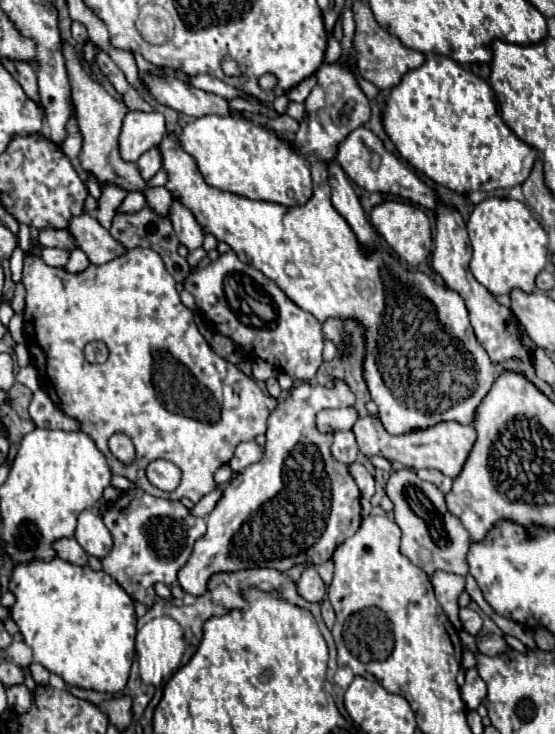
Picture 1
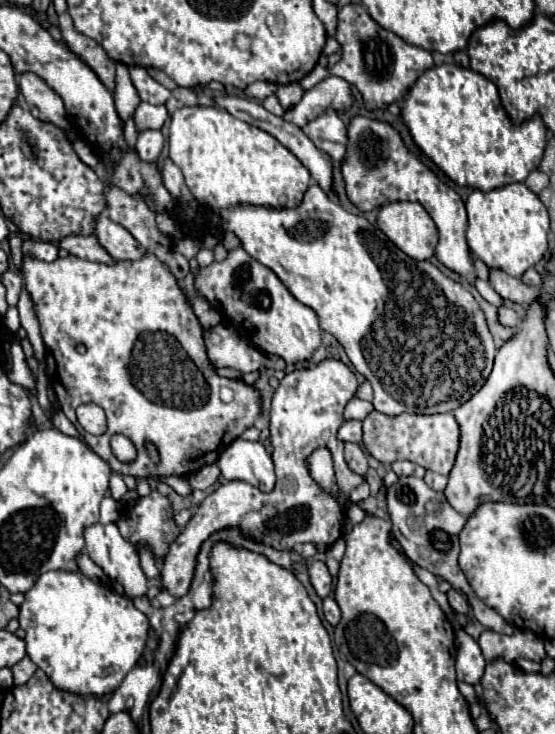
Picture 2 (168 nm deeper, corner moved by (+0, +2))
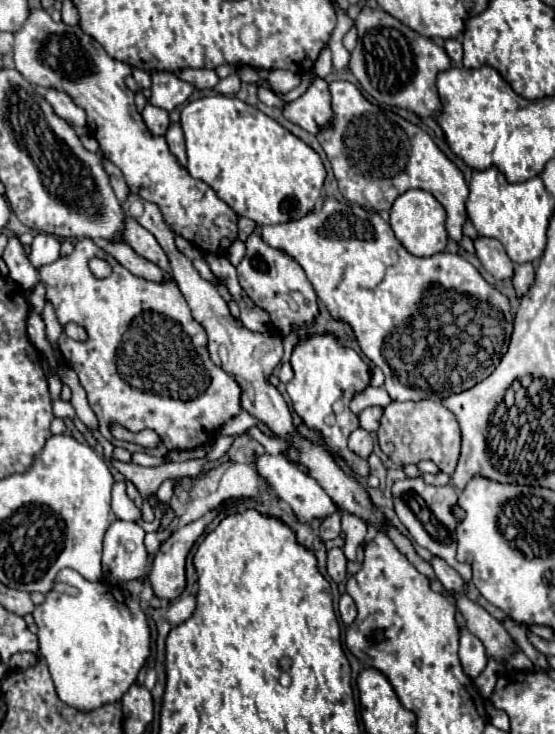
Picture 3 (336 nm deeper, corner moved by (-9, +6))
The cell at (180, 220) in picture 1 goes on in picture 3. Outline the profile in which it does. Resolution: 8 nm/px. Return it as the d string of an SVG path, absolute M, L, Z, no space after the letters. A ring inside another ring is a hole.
M172 123L166 131L166 141L170 151L178 157L180 165L186 165L186 151L184 151L184 135L182 135L182 127L178 123Z

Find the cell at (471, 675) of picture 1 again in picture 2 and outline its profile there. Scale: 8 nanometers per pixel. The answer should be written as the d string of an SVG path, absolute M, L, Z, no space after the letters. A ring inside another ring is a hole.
M457 631L457 677L469 685L481 681L485 673L485 659L475 639L471 639L465 631Z

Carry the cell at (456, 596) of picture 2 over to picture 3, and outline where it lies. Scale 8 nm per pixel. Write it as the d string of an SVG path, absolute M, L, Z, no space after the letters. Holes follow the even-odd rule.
M432 555L432 567L434 567L434 571L436 571L436 577L440 579L440 583L444 585L444 589L448 589L448 591L454 591L454 593L464 593L464 581L462 581L462 577L450 567L450 565L446 565L446 561L442 561L440 557L434 557Z

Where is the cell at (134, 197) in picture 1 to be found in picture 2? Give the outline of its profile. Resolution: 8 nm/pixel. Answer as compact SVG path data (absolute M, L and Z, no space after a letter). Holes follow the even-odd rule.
M181 107L171 117L169 159L183 171L195 199L209 209L239 203L297 207L311 175L303 163L269 133L235 119L219 107Z

